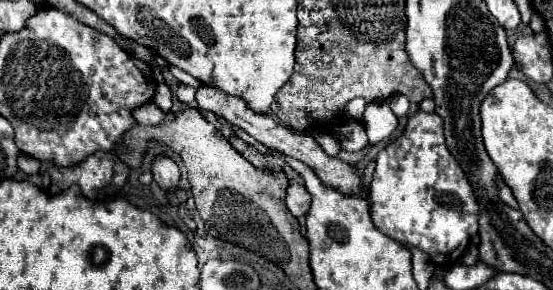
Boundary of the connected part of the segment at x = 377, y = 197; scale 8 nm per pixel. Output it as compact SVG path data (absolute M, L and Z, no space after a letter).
M414 114L404 134L378 152L370 182L370 216L382 234L422 250L436 268L450 268L464 254L470 236L478 232L478 202L460 164L448 154L438 114Z

